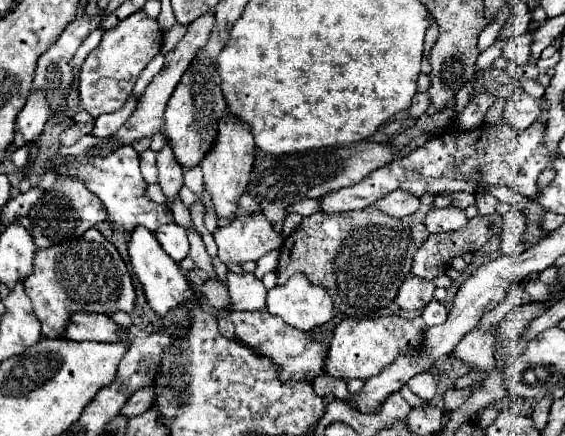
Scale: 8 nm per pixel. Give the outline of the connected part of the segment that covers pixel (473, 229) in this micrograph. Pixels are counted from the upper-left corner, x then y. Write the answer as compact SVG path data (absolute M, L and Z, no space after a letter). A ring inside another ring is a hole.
M492 213L492 215L476 215L474 219L468 221L466 227L462 227L458 231L440 233L440 235L428 235L428 239L422 243L422 247L414 255L412 275L434 281L436 277L440 277L440 275L444 275L448 271L454 257L462 257L466 251L476 253L492 235L500 233L500 229L502 229L502 215Z

